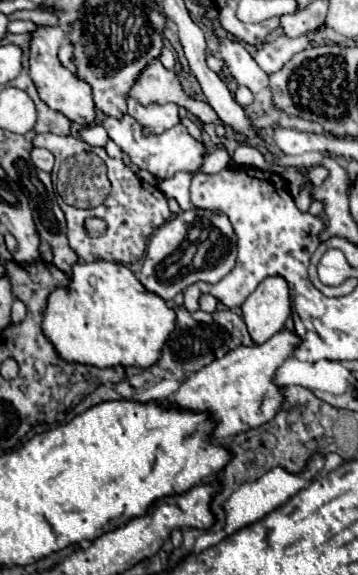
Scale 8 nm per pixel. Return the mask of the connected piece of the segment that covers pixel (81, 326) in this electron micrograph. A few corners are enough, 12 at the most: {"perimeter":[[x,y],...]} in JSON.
{"perimeter":[[76,262],[44,334],[60,358],[150,368],[176,314],[114,262]]}

